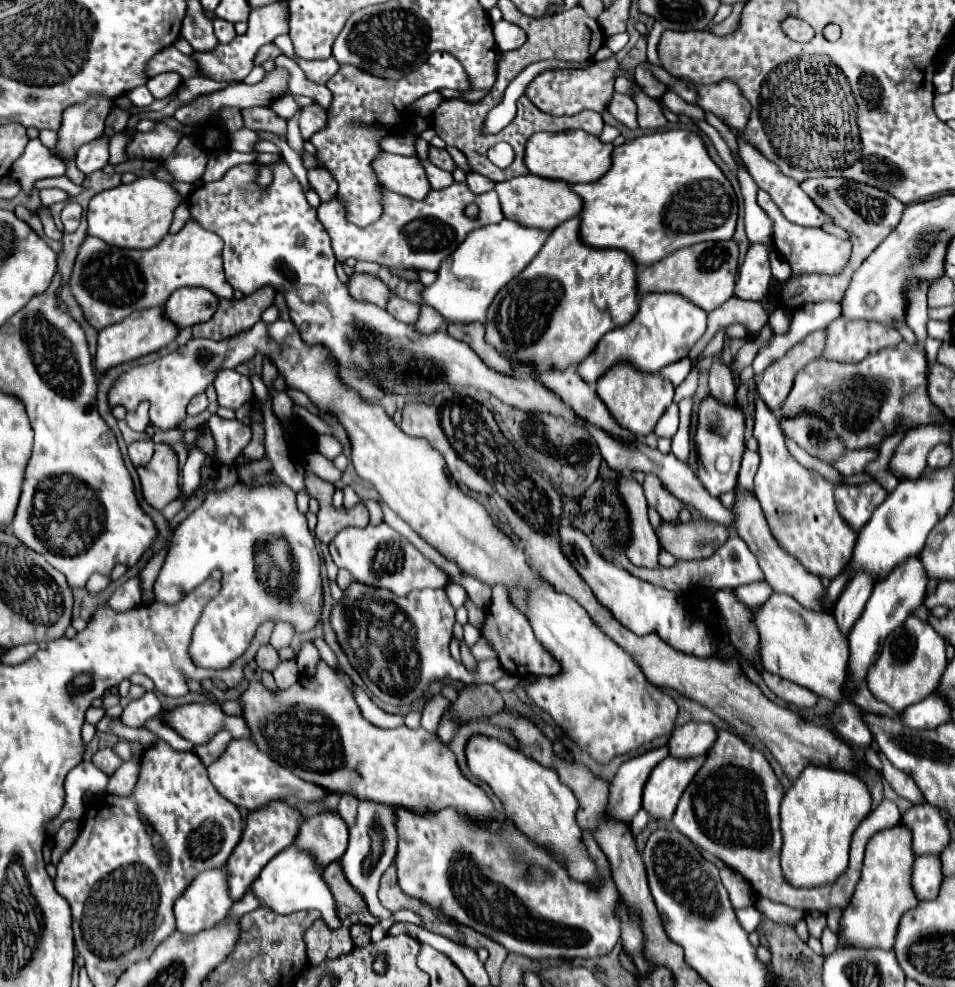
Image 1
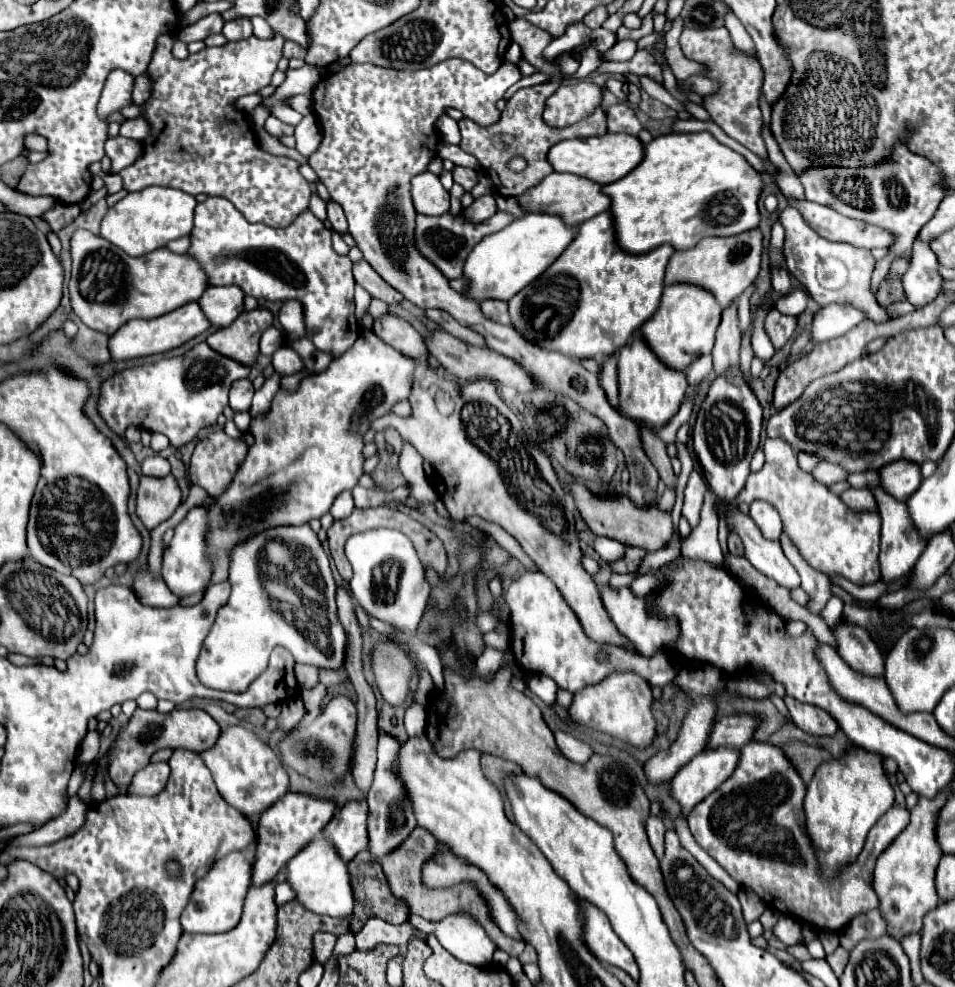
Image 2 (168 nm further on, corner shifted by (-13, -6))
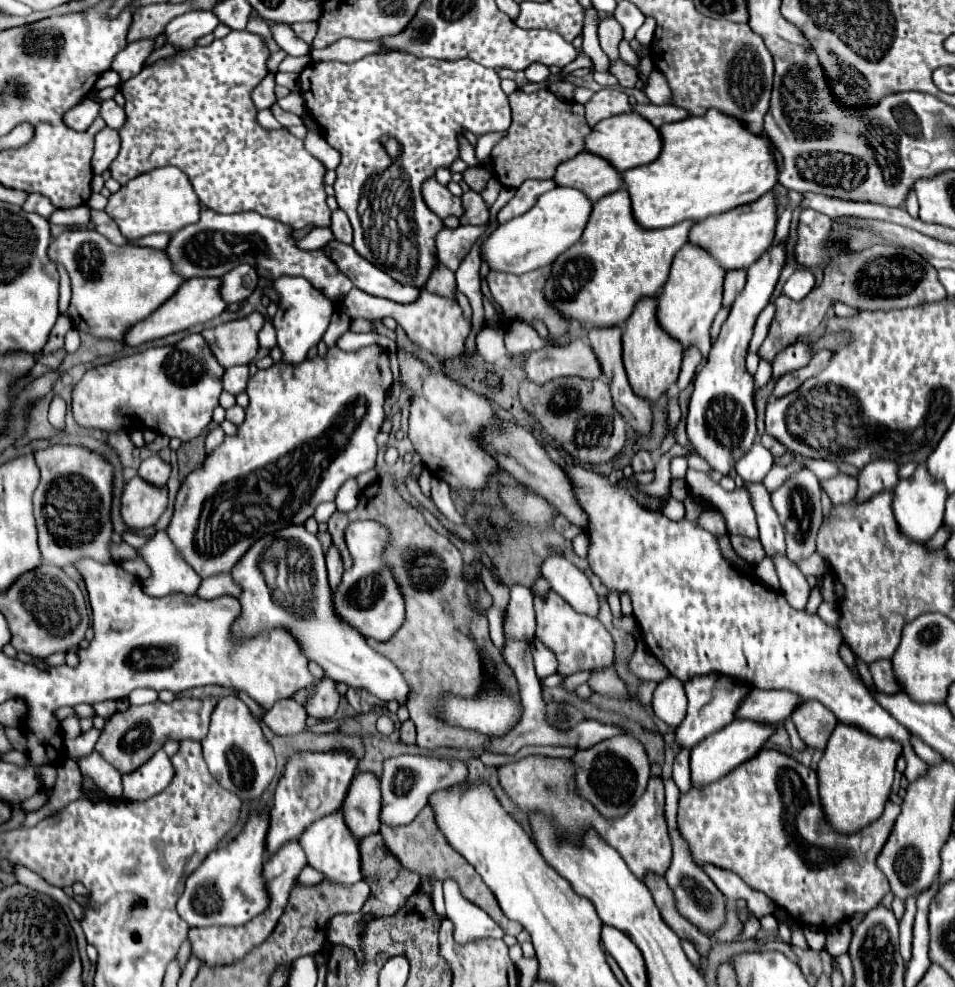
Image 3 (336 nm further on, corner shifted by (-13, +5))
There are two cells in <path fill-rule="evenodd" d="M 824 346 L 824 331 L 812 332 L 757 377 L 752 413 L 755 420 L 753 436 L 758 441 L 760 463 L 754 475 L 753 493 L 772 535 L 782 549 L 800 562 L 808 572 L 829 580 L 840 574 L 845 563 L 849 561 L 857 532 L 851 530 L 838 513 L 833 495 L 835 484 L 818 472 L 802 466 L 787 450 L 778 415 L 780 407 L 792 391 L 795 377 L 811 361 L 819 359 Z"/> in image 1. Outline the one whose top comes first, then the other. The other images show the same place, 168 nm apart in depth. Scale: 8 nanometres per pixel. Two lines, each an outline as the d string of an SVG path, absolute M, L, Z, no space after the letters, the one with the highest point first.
M824 331L812 332L757 377L756 391L765 402L765 406L768 406L772 412L779 413L780 407L784 405L792 391L797 374L811 361L819 359L824 346Z
M753 391L755 420L753 436L758 441L759 468L754 475L753 493L756 495L764 519L772 535L795 561L816 577L832 579L840 574L853 552L857 532L850 529L838 513L833 495L835 484L824 476L805 468L787 450L779 417Z

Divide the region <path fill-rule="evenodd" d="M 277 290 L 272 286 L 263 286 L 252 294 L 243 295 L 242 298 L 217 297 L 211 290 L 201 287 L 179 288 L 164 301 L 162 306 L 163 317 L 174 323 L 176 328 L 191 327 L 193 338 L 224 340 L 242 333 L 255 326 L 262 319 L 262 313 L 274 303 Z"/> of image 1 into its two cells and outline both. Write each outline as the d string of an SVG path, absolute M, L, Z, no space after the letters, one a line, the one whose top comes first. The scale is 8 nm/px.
M201 287L179 288L164 301L163 317L176 328L194 327L210 320L217 308L217 295Z
M263 286L242 298L217 297L216 313L201 324L191 327L193 338L224 340L255 326L262 319L262 313L274 303L277 290Z

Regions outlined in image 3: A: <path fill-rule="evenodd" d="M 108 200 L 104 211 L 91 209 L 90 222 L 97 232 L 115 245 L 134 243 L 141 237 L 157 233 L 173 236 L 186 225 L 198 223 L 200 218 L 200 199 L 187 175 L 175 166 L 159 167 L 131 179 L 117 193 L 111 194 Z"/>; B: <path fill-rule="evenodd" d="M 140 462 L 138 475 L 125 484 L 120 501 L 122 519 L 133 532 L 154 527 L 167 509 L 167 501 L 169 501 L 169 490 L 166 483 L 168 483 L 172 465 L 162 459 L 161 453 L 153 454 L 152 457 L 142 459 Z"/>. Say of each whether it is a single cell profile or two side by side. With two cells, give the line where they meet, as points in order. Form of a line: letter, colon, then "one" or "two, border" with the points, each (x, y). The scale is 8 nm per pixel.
A: two, border (105, 210), (104, 212), (127, 241)
B: two, border (138, 475), (150, 483), (159, 486), (165, 485)

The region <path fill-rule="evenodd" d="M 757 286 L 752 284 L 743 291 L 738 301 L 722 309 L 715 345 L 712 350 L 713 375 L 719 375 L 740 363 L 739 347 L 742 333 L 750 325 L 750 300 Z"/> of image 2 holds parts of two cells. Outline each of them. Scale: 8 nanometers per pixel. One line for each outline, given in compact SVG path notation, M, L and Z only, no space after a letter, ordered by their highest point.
M752 284L743 291L743 294L739 296L737 301L738 317L740 330L745 331L750 325L750 300L753 292L755 292L757 286Z
M737 301L722 309L715 345L712 350L713 375L719 375L740 363L739 347L743 331L739 327Z

